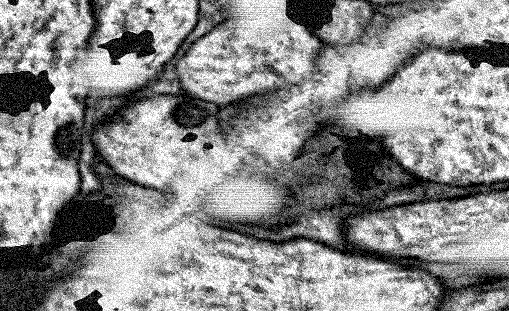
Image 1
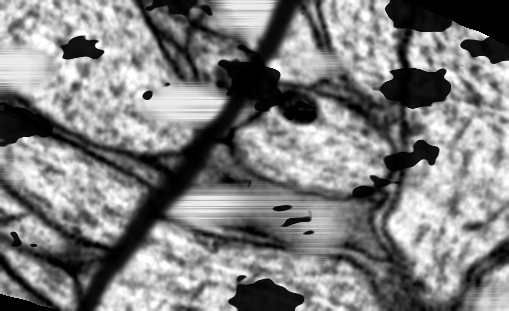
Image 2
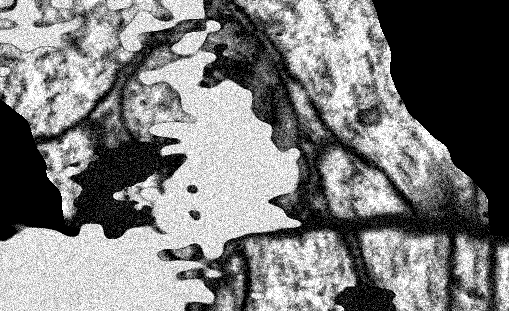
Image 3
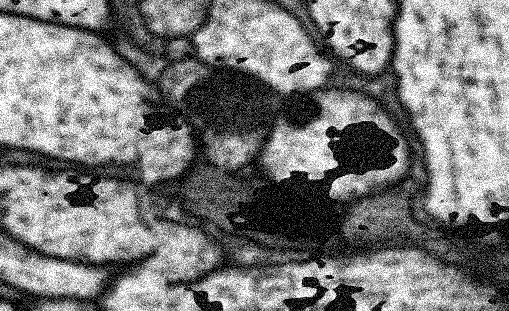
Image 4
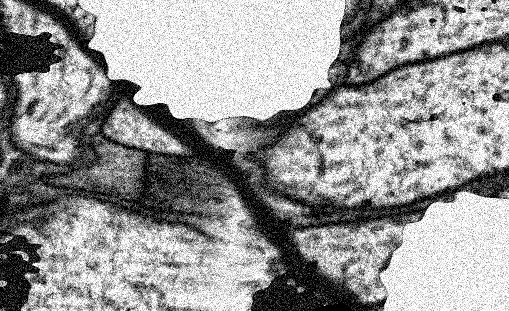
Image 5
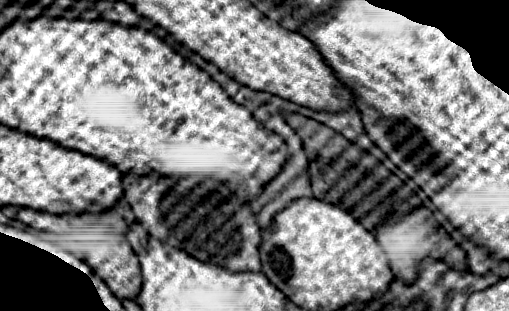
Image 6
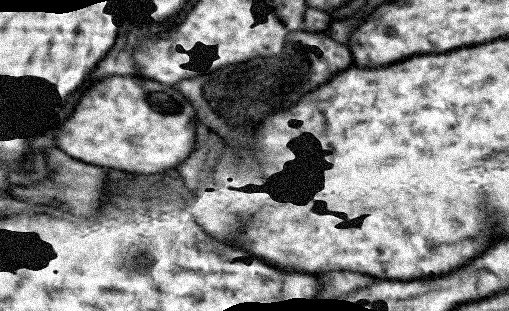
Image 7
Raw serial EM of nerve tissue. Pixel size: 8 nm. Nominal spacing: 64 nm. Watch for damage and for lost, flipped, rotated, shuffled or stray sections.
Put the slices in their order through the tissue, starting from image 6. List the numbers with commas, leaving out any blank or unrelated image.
6, 7, 5, 3, 4, 2, 1

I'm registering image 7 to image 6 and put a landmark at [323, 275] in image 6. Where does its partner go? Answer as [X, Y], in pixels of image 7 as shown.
[108, 111]

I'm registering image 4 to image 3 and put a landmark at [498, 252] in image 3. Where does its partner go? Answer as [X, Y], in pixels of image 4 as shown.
[33, 297]

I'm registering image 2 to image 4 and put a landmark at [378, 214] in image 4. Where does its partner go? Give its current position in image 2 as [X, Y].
[350, 217]

